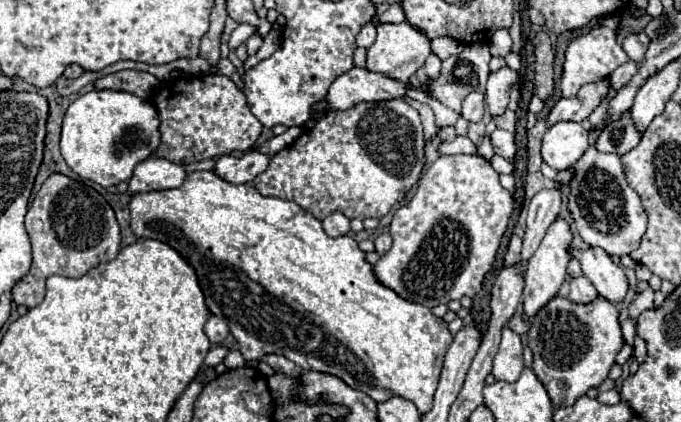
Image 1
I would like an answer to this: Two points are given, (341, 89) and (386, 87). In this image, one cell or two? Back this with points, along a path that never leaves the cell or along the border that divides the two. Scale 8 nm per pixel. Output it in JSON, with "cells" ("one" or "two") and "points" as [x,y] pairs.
{"cells":"one","points":[[362,88]]}

